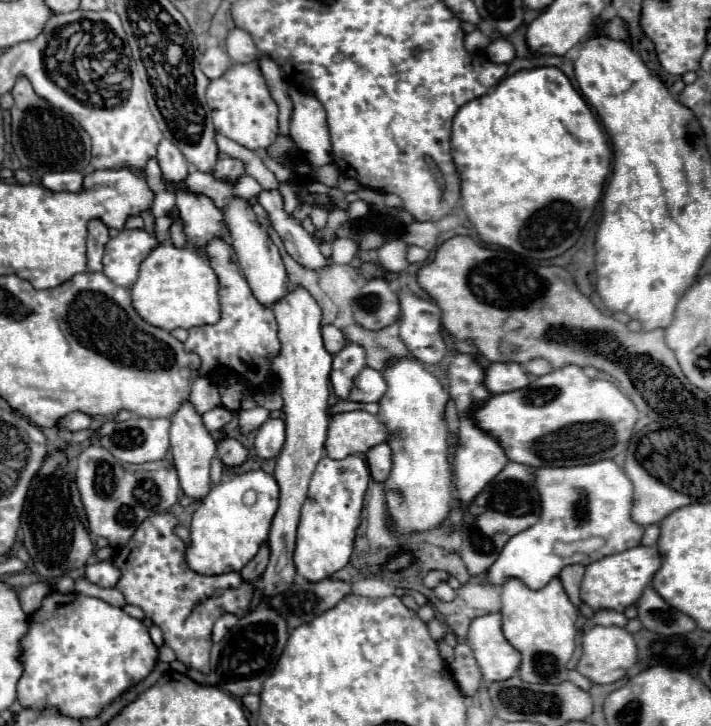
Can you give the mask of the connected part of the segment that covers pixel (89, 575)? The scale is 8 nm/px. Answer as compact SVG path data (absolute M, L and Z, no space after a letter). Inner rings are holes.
M93 562L85 570L85 578L97 586L115 586L119 576L119 570L111 562Z

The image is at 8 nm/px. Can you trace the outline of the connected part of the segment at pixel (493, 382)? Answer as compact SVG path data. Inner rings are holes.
M495 362L495 364L489 364L485 372L485 386L487 390L491 390L491 394L519 390L527 384L529 384L527 372L515 362L509 362L509 364Z

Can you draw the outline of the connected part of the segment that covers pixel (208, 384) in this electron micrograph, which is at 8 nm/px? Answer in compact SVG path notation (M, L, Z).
M197 378L197 380L193 380L189 402L197 410L197 414L205 414L207 410L211 410L217 404L221 404L221 398L219 398L215 382L209 380L209 378Z

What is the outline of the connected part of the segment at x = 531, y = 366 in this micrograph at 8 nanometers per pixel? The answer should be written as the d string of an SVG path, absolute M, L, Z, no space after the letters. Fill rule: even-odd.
M537 358L537 360L527 362L527 364L525 364L525 370L531 372L531 374L535 374L535 376L543 376L543 374L549 374L549 372L553 370L553 366L551 366L547 360Z

